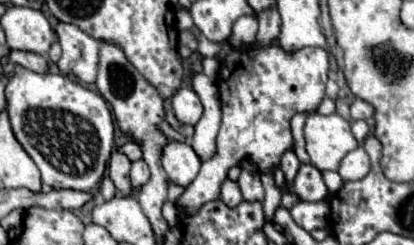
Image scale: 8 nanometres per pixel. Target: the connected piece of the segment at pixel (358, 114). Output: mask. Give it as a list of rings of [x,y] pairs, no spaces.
[[[356,98],[354,104],[352,104],[352,108],[350,108],[350,114],[352,114],[354,120],[368,120],[370,116],[374,116],[374,108],[368,102]]]

